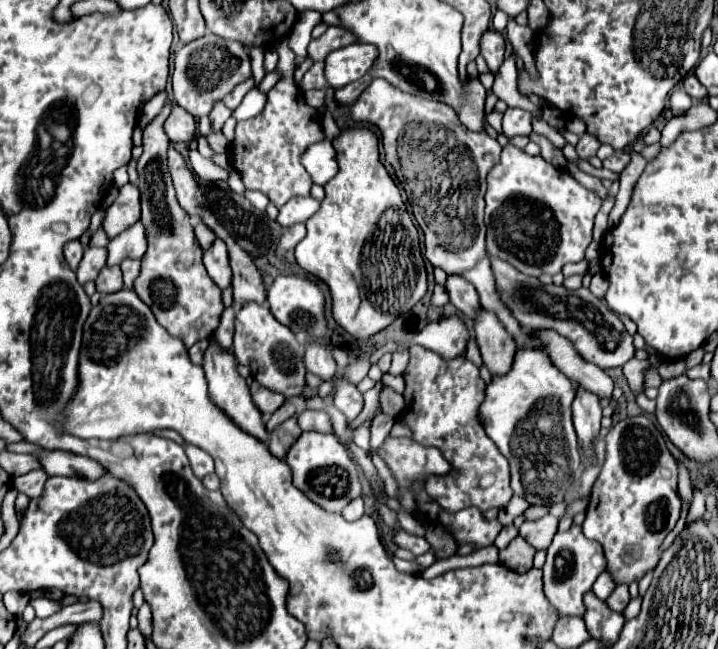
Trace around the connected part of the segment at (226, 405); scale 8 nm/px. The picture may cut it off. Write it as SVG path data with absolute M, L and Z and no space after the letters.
M210 339L210 347L206 349L202 367L204 367L206 379L208 379L208 393L210 393L210 399L214 399L214 405L220 407L230 417L230 421L234 421L234 425L242 427L242 431L246 431L248 435L252 435L258 441L266 443L268 441L268 431L266 431L266 425L264 425L264 417L260 413L260 409L254 405L246 381L236 371L236 359L234 359L234 355L228 353L228 351L222 351Z

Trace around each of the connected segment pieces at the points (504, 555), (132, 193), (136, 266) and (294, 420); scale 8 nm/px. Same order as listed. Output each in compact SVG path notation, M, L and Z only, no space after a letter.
M520 535L512 539L512 543L500 551L500 563L504 567L510 567L516 573L526 573L532 569L532 557L534 557L534 547L530 547Z
M128 183L120 189L118 197L106 211L104 229L106 229L108 237L112 239L118 233L122 233L126 227L134 225L138 219L140 219L140 191L138 191L138 187Z
M124 259L120 263L120 269L122 269L122 275L124 275L124 287L132 289L132 283L140 273L140 259Z
M292 415L290 419L286 419L280 427L276 427L272 433L270 433L270 443L268 443L268 449L272 451L274 457L278 459L286 459L286 453L290 451L290 447L296 443L296 439L300 437L302 429L298 425L298 415Z

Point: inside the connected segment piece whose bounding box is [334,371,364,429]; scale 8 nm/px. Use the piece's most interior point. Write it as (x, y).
(347, 397)

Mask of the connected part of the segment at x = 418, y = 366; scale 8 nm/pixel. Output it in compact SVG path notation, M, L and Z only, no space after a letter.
M414 345L410 347L410 363L404 371L404 381L406 407L402 411L402 421L412 429L416 441L438 447L454 469L444 477L428 477L426 493L436 501L446 499L444 509L450 513L464 507L478 507L480 511L506 507L512 497L508 463L492 439L488 439L478 419L478 409L486 391L480 371L464 355L446 361L436 353Z

